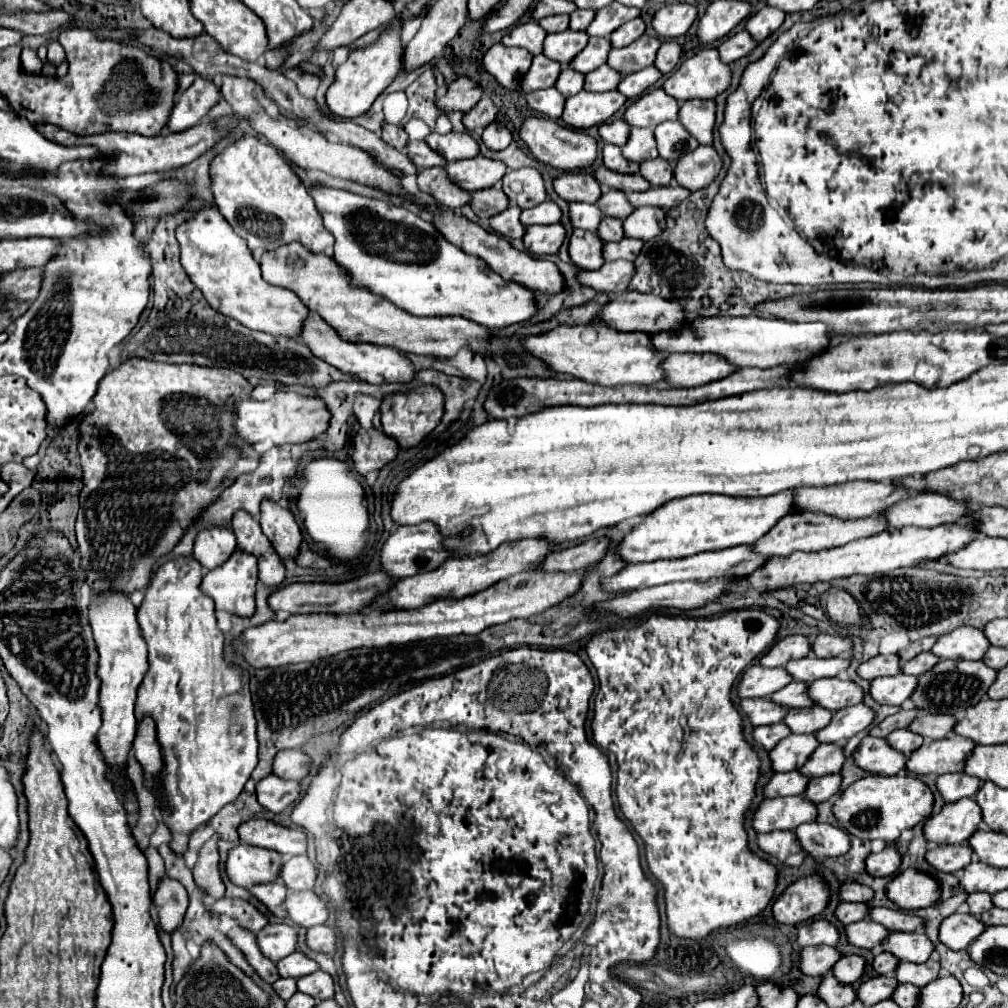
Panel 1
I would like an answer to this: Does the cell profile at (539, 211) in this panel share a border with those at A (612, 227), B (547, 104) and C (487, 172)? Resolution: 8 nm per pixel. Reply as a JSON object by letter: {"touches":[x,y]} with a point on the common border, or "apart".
{"A":"apart","B":"apart","C":"apart"}

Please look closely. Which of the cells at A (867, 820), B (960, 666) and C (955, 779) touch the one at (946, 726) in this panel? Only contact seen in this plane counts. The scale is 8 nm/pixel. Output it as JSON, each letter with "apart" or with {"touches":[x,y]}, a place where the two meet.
{"A":"apart","B":{"touches":[940,713]},"C":"apart"}

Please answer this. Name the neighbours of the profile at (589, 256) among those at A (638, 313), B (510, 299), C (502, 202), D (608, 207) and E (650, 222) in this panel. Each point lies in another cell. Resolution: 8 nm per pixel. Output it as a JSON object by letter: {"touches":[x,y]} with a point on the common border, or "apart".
{"A":"apart","B":"apart","C":"apart","D":"apart","E":"apart"}

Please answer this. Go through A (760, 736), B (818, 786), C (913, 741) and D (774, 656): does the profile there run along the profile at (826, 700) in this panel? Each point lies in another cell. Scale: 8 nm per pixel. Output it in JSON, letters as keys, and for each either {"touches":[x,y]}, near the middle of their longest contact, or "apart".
{"A":"apart","B":"apart","C":"apart","D":"apart"}

